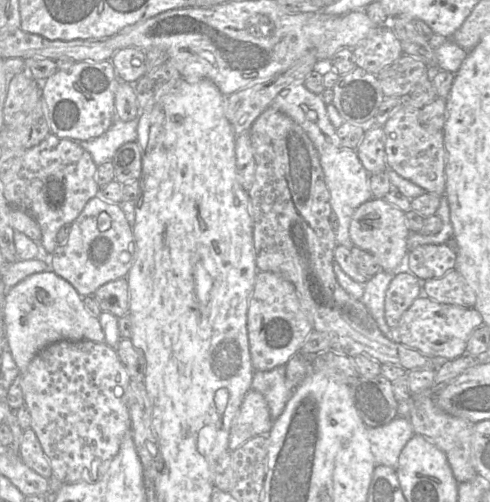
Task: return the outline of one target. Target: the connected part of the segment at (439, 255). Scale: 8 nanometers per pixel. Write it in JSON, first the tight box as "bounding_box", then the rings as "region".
{"bounding_box":[405,244,456,281],"region":[[[424,244],[407,253],[405,267],[421,281],[426,281],[455,270],[456,259],[456,251],[446,244]]]}

